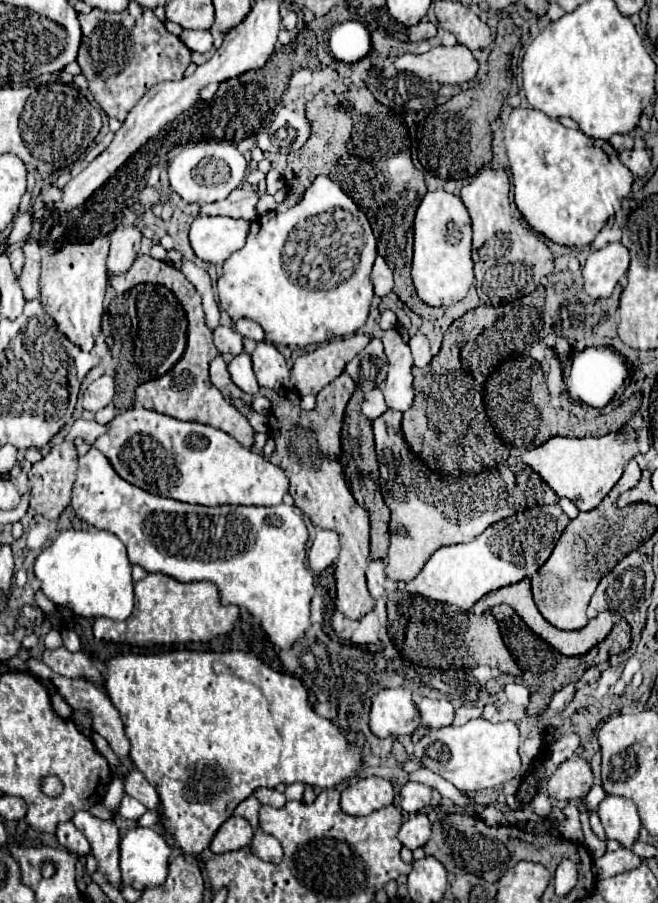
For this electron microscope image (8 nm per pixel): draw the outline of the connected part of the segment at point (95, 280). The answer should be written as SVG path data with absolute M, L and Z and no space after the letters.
M58 222L50 232L50 240L40 246L42 254L42 276L40 296L44 310L56 320L58 328L84 352L90 352L96 338L100 336L100 322L104 314L104 296L108 288L108 238L96 236L90 242L76 242L66 236L68 226Z

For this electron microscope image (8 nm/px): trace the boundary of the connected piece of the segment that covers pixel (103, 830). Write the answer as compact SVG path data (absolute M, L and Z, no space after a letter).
M90 812L74 814L72 822L88 838L90 852L98 860L98 870L106 874L112 886L120 886L120 866L118 866L118 842L120 834L112 820L98 820Z

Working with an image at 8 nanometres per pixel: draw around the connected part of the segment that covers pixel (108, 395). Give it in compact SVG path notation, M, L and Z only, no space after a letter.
M100 376L84 392L82 406L90 412L96 412L96 410L108 406L112 402L112 398L114 398L114 378L112 376Z

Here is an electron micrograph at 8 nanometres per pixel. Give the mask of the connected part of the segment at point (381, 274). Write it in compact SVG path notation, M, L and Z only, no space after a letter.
M380 256L376 258L376 264L374 264L374 270L372 270L370 278L372 278L372 284L374 284L374 294L380 296L380 298L384 298L394 286L392 270L386 266L386 262Z

